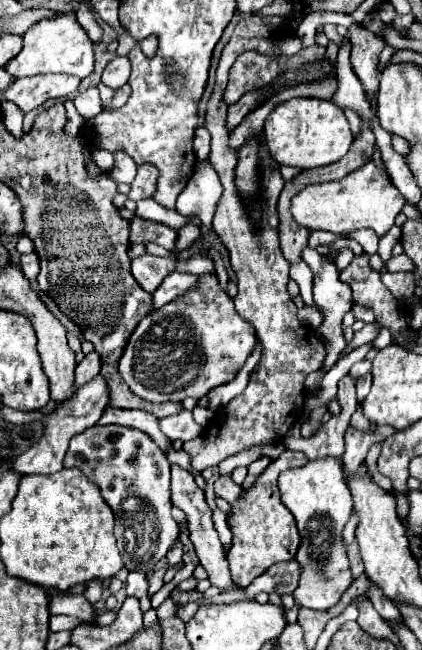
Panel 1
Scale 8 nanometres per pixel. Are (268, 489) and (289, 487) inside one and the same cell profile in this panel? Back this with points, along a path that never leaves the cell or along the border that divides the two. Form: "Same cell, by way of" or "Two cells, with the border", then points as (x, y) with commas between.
Two cells, with the border (301, 541), (295, 518), (281, 501), (278, 478), (284, 470), (301, 467), (301, 465), (307, 464), (309, 459)

